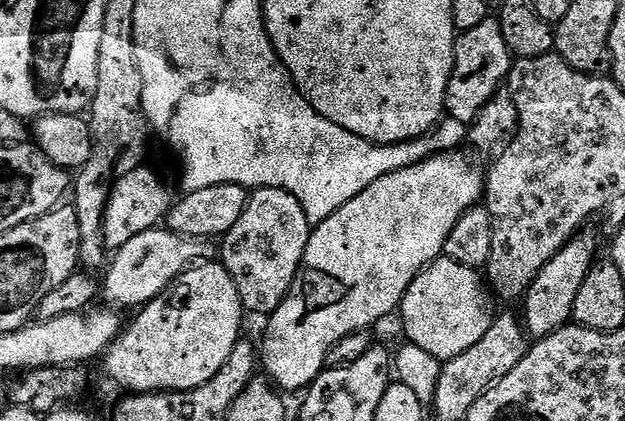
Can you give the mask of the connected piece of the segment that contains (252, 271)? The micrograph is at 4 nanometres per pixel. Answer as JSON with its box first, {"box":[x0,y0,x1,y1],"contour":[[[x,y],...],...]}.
{"box":[222,188,314,316],"contour":[[[264,188],[262,190],[255,191],[248,199],[248,207],[246,212],[242,216],[242,220],[238,220],[238,224],[234,224],[234,228],[223,239],[222,245],[224,245],[224,259],[222,259],[222,265],[224,269],[230,272],[230,276],[234,280],[234,284],[238,288],[238,296],[240,302],[243,304],[245,311],[251,312],[252,310],[256,314],[264,314],[263,316],[271,316],[280,305],[286,301],[289,294],[292,293],[294,287],[297,285],[300,277],[300,272],[304,264],[304,253],[308,247],[308,241],[312,238],[314,226],[309,222],[306,212],[302,208],[302,204],[294,196],[290,196],[290,192],[285,190],[279,190],[278,188]]]}

